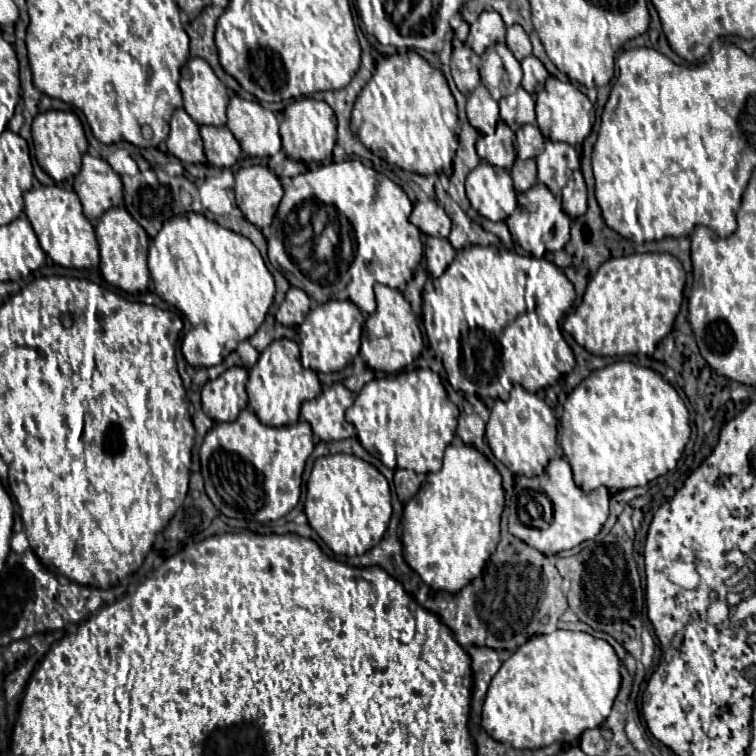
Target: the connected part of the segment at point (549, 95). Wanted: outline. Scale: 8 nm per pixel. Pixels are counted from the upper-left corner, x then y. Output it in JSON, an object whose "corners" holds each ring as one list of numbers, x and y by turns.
{"corners":[[549,77,543,91,537,93,537,127,545,139,563,141,569,145,583,143,593,127,593,105,591,101,571,83,563,83,555,77]]}

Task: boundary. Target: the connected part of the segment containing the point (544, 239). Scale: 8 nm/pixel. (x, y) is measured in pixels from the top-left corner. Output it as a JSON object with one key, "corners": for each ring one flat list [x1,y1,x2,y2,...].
{"corners":[[537,183,529,191,517,195,519,207,517,211,507,217,506,224,513,239,534,257,541,258,547,251,559,251,569,241,571,217,567,217,561,209,561,201,543,185]]}

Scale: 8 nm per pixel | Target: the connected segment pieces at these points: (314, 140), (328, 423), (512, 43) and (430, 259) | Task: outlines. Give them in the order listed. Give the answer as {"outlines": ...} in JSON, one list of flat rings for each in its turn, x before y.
{"outlines":[[[299,99,283,109,283,121,280,124,279,133,282,149,287,153,287,157,301,161,305,165,311,165,331,157,331,151,337,141,337,119,333,109,325,101]],[[333,383,331,389,323,391,319,397,313,401,305,401,301,407,301,417,311,425,313,433,321,441,339,441,339,439,349,439,355,435,355,427,345,421,345,409,353,403,353,393,343,385,343,383]],[[513,25,507,29,507,47,511,49,511,53,515,55,517,61,531,55,531,41,521,25]],[[429,237,425,243,427,269,433,277,439,277,447,269,447,265,455,259,455,255,457,255,457,251,443,237]]]}

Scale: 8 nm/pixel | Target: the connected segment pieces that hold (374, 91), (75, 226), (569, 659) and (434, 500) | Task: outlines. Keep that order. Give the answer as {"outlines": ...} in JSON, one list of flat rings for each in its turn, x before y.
{"outlines":[[[407,51,377,62,375,73,355,101,351,131,371,153,387,163,403,171,433,175,452,165,453,143,458,143,461,130,457,114,445,75,415,51]],[[41,185,39,189,27,191,23,199,25,199,25,215,39,239,41,249,57,265,73,267,73,269,91,269,99,265,99,245,97,245,95,229,83,215,81,201,73,191]],[[557,629,549,635,535,635,517,649,495,673,483,703,483,729,499,743,515,749,539,749,555,741,571,743,583,731,599,727,611,713,613,701,621,687,621,661,605,639,595,639,583,631]],[[449,445,445,449,443,467,439,473,429,473,425,483,419,489,419,495,415,495,411,501,405,503,401,527,401,543,403,543,403,559,405,563,419,573,419,577,431,585,435,591,447,591,447,593,459,593,463,585,471,583,487,565,491,555,497,549,497,543,501,541,499,535,499,523,501,513,505,507,505,493,501,487,501,475,495,469,493,463,487,461,483,453,479,453,471,445]]]}

